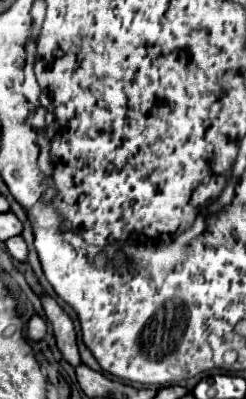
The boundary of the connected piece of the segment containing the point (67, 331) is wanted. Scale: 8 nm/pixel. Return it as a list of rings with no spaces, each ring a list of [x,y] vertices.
[[[42,298],[42,304],[44,304],[44,312],[46,312],[46,318],[48,322],[52,324],[52,332],[54,332],[54,338],[56,338],[56,344],[58,344],[58,350],[62,352],[64,360],[70,364],[70,366],[80,366],[80,354],[78,354],[78,346],[76,346],[76,332],[74,332],[74,326],[72,326],[72,320],[68,314],[62,312],[62,308],[56,304],[56,300],[52,298]]]

